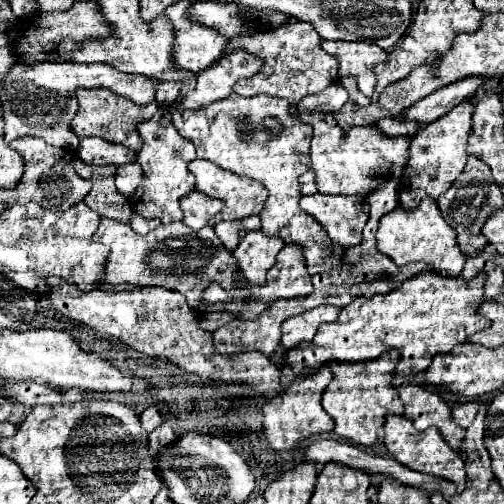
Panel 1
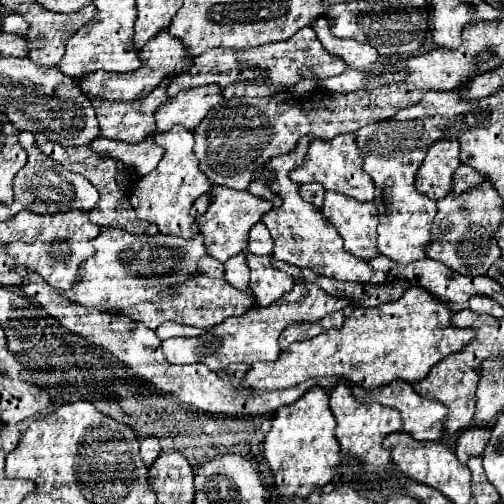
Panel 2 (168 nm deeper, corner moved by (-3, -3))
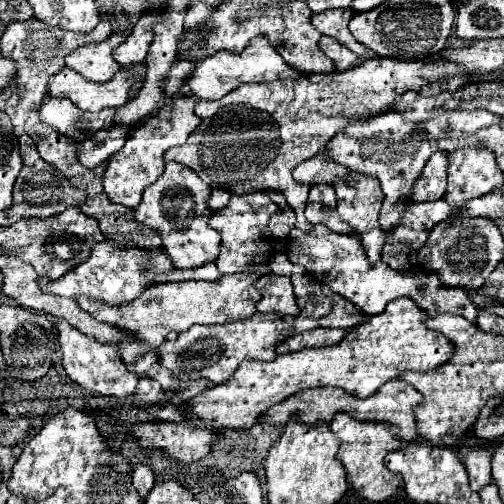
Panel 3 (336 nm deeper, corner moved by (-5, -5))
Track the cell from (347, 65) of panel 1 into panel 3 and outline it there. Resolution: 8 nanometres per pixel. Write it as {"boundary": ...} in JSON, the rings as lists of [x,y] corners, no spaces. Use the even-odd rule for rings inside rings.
{"boundary":[[[326,9],[324,13],[314,13],[310,17],[310,21],[322,35],[334,37],[338,43],[346,45],[356,55],[364,55],[368,49],[364,45],[360,45],[348,31],[348,23],[350,23],[352,15],[354,15],[352,9]]]}

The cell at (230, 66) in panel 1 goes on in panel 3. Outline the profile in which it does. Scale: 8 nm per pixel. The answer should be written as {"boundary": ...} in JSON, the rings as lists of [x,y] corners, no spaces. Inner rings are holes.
{"boundary":[[[184,97],[184,101],[180,101],[180,105],[172,109],[172,113],[168,113],[168,117],[160,117],[160,121],[148,121],[148,125],[142,125],[140,129],[134,129],[130,133],[124,149],[108,159],[108,167],[102,175],[104,193],[108,195],[110,201],[120,203],[128,209],[136,209],[140,205],[142,191],[164,173],[166,165],[164,153],[170,147],[182,145],[192,133],[192,129],[196,129],[196,125],[200,123],[198,117],[192,113],[192,109],[194,109],[194,97]]]}

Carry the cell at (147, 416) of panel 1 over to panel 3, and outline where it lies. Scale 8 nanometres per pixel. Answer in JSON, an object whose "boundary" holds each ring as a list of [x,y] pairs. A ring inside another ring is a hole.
{"boundary":[[[136,465],[134,473],[132,473],[132,485],[138,491],[140,497],[148,497],[148,493],[154,487],[154,473],[150,467],[144,465]]]}

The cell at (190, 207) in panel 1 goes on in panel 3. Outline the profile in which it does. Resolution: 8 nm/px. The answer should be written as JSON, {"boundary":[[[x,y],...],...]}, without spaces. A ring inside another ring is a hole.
{"boundary":[[[212,189],[210,199],[208,199],[208,207],[210,207],[212,211],[216,211],[216,209],[228,205],[228,201],[230,201],[230,193],[228,193],[226,189]]]}

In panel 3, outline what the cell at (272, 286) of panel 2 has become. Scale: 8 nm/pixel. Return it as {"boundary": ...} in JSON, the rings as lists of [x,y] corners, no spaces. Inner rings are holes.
{"boundary":[[[264,275],[256,281],[256,287],[262,293],[256,309],[260,313],[276,313],[276,315],[298,315],[298,303],[294,295],[294,287],[290,277],[280,275]]]}

